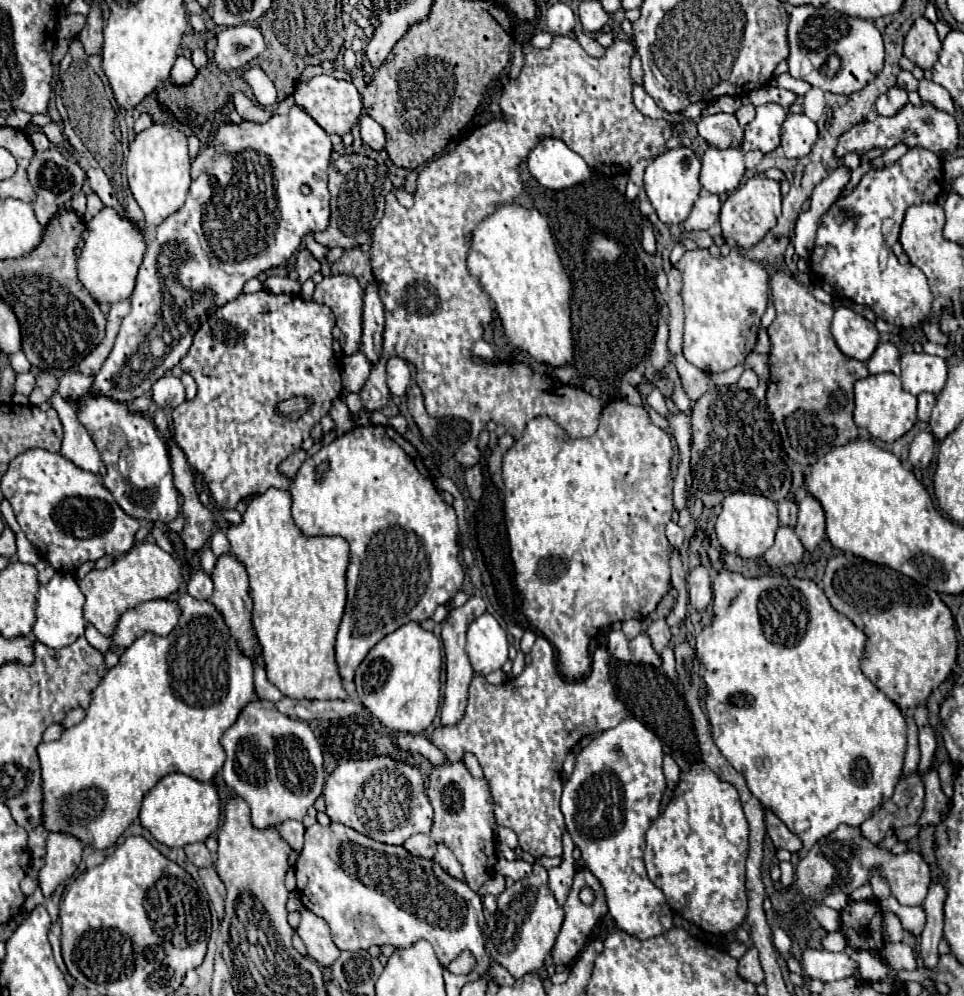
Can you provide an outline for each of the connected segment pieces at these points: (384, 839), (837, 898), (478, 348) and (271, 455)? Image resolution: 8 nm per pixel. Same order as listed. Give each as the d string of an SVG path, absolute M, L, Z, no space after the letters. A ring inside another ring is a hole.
M390 757L346 761L334 769L324 785L326 815L354 831L388 845L402 845L414 833L430 833L432 805L424 793L424 777L416 767Z
M840 891L836 893L830 893L823 902L836 911L842 911L842 909L848 905L849 897L844 892Z
M478 341L478 343L474 345L472 353L474 353L476 357L482 357L482 359L492 359L492 357L494 357L494 347L492 347L490 343L486 343L486 341Z
M258 291L226 303L196 331L194 343L180 361L180 367L194 377L198 393L192 401L184 401L172 411L172 423L176 443L186 453L190 467L202 473L218 511L236 509L238 501L260 495L270 487L286 489L290 485L290 481L276 471L278 463L300 449L312 425L328 413L332 399L342 391L340 365L332 351L334 325L334 313L326 305L304 301L296 295ZM292 395L306 395L312 399L312 405L304 417L288 423L286 417L274 413L274 405Z

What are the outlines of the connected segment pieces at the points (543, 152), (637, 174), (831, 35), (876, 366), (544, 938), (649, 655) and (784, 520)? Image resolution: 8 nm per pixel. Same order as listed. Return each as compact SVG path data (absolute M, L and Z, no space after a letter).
M542 139L526 157L530 175L546 189L568 189L590 177L586 161L560 139Z
M642 159L642 161L638 161L638 163L630 169L630 179L632 179L638 187L642 187L642 175L644 175L644 169L648 167L648 163L650 163L650 159Z
M812 5L794 7L788 23L790 57L788 67L794 79L802 79L822 91L848 95L862 89L884 65L884 43L872 21L854 19L836 11Z
M880 343L874 351L874 355L870 357L870 361L866 363L870 375L878 375L878 373L894 373L900 375L900 353L896 349L896 345L892 343Z
M534 865L532 873L506 891L498 895L498 909L494 913L494 931L486 935L486 949L492 961L504 965L514 979L524 977L526 973L534 973L542 967L544 959L552 951L556 943L556 935L562 927L564 911L556 903L550 887L548 873L544 867Z
M640 633L638 637L634 637L630 641L630 647L632 647L632 655L634 655L634 659L638 663L646 663L646 665L652 665L652 667L660 667L660 663L662 663L660 661L660 655L654 653L654 649L652 649L646 633Z
M784 499L778 503L778 517L780 517L780 525L786 527L794 527L796 525L796 515L798 515L798 507L794 501Z

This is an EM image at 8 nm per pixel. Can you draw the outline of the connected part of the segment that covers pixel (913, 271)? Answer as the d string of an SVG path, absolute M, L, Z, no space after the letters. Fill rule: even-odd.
M908 149L888 169L882 169L882 171L870 169L862 177L858 187L848 197L838 199L828 209L828 213L822 217L824 223L828 223L828 227L820 229L816 247L810 257L812 283L822 287L826 293L830 293L834 297L842 295L844 299L870 307L880 319L884 319L888 323L896 323L896 325L904 325L904 327L920 323L928 315L930 301L932 301L928 281L918 267L900 265L892 253L892 245L898 241L898 233L900 233L900 225L902 225L906 209L916 203L934 203L942 191L942 179L944 179L942 159L926 149ZM888 219L892 221L892 225L888 231L884 231L884 221L888 221Z

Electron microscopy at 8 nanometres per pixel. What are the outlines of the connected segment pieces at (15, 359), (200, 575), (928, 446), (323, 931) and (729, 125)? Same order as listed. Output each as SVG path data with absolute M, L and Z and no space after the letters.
M16 351L10 355L10 365L16 373L24 373L24 371L30 371L30 363L26 359L26 355L22 351Z
M194 569L188 577L188 593L194 597L194 599L210 599L212 595L212 579L208 573L204 573L202 569Z
M926 429L922 433L918 433L910 445L910 455L908 455L908 461L914 469L926 469L932 461L932 455L934 455L934 449L936 449L936 441L932 437L932 433Z
M304 909L300 913L300 925L296 927L296 933L304 941L308 955L316 959L322 967L330 967L338 959L340 949L330 939L328 923L324 923L324 919L314 915L312 911Z
M704 115L698 123L698 133L708 141L710 147L740 149L742 145L742 127L738 125L734 115Z

